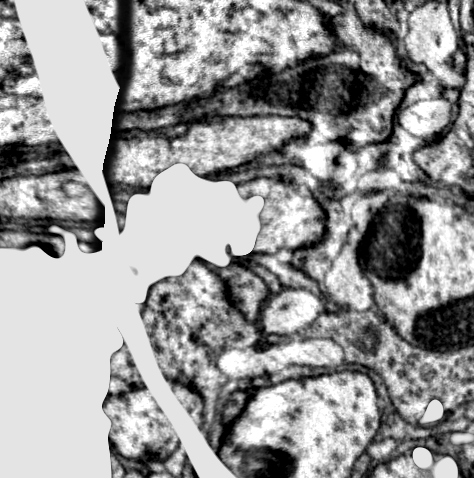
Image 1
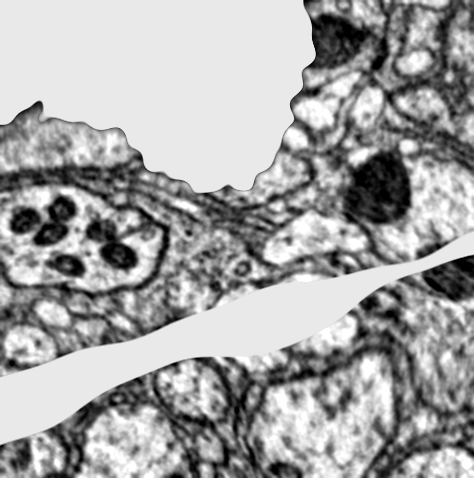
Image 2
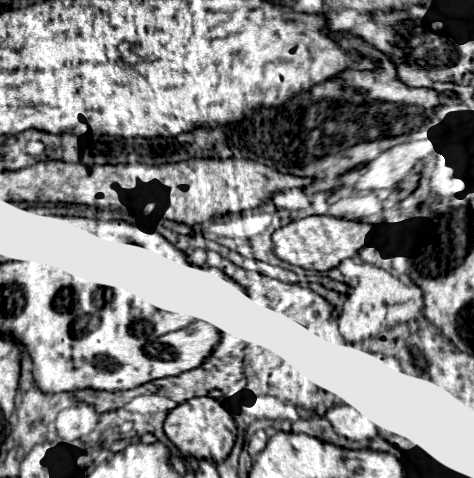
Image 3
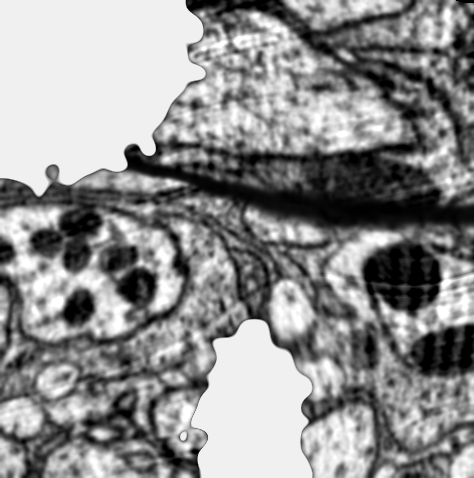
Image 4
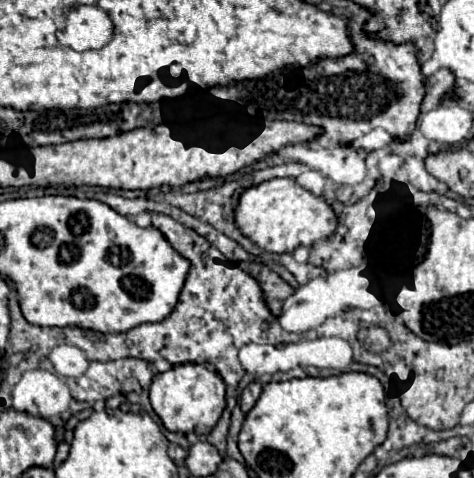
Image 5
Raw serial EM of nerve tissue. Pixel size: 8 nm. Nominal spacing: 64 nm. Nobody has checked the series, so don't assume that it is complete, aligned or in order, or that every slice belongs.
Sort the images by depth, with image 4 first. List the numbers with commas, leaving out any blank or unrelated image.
4, 1, 5, 2, 3

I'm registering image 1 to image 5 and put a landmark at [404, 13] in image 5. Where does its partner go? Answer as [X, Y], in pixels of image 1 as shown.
[369, 10]

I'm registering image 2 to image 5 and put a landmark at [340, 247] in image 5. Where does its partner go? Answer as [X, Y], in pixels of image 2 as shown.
[318, 197]

